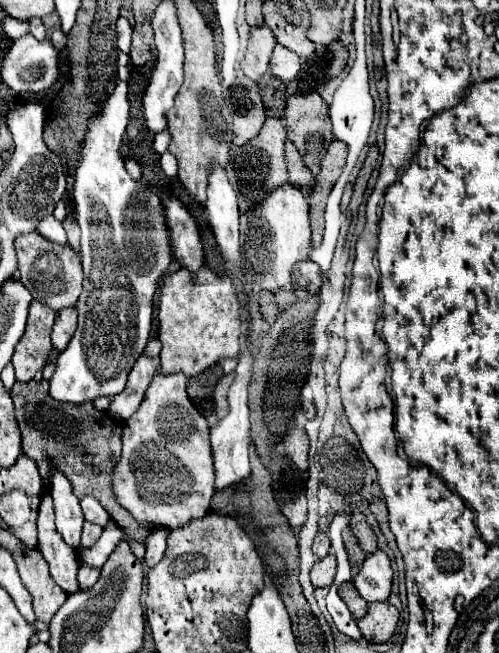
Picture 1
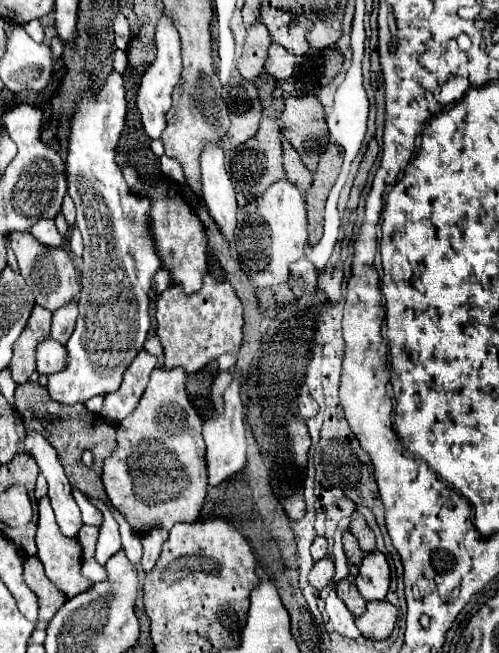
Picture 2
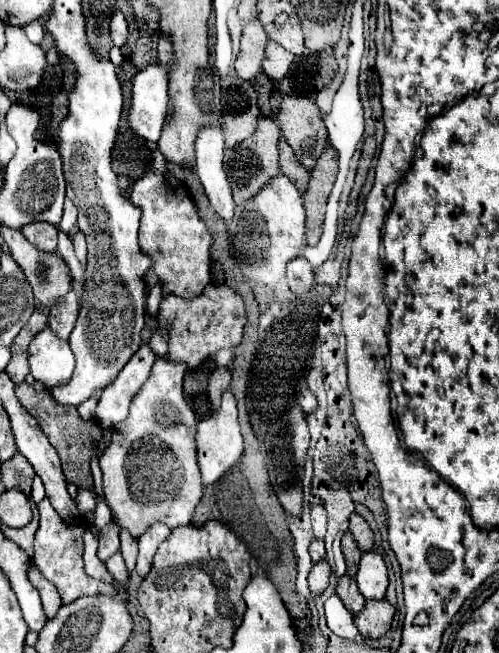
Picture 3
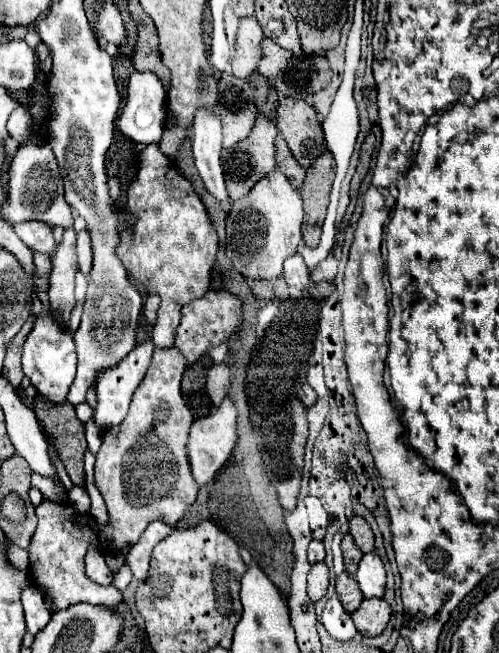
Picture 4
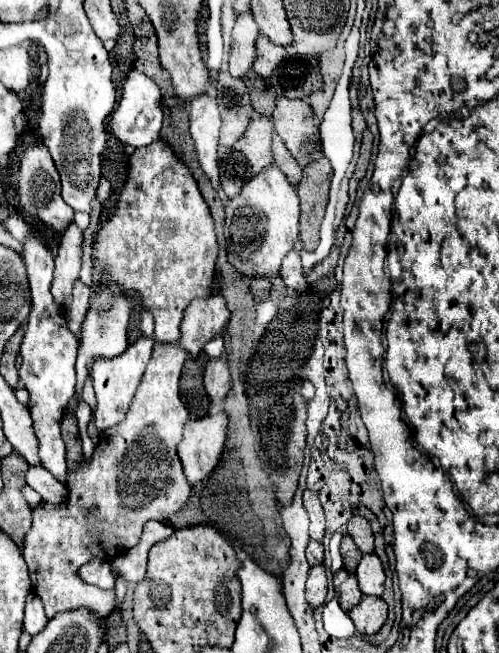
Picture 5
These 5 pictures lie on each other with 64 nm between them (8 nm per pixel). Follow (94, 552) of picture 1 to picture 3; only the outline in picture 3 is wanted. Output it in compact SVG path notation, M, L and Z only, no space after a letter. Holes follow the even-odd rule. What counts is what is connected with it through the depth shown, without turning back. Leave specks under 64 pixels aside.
M78 488L77 497L74 501L82 515L87 513L87 509L94 510L96 507L95 494L89 489ZM110 520L108 526L104 526L98 534L98 558L102 562L106 562L114 552L118 552L118 546L120 546L120 540L118 540L118 524L114 520Z

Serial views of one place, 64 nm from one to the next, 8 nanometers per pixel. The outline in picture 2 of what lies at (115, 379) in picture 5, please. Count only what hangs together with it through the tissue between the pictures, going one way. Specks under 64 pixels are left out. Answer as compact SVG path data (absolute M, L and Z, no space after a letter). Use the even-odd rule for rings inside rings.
M142 350L126 370L120 390L106 396L100 414L112 424L118 424L126 416L130 416L130 412L134 412L134 408L138 406L138 400L142 398L148 378L156 366L158 366L158 358Z

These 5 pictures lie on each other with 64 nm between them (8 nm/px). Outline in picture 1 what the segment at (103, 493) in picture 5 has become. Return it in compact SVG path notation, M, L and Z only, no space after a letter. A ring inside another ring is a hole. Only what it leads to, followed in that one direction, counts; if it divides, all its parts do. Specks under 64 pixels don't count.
M156 374L140 408L124 420L122 426L122 458L114 468L114 492L118 502L138 520L178 528L194 518L202 518L210 510L214 488L214 460L210 448L210 426L206 418L192 406L186 394L184 374ZM44 494L38 512L38 548L50 564L50 574L56 584L68 594L78 592L78 552L72 550L54 526L54 508L48 494Z

